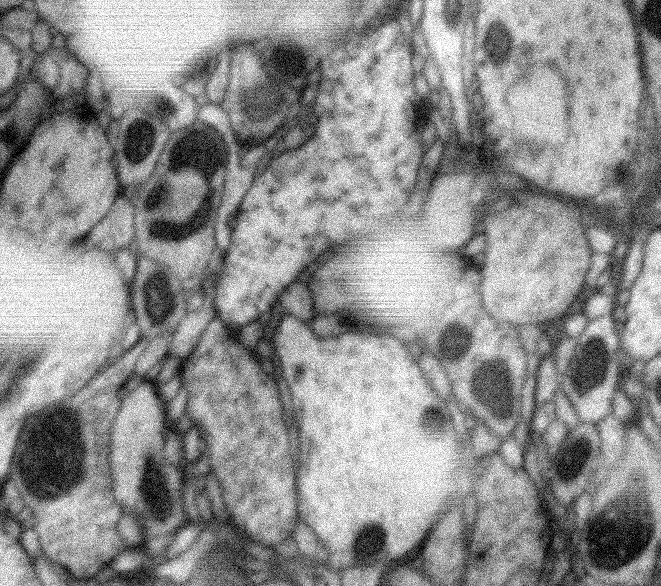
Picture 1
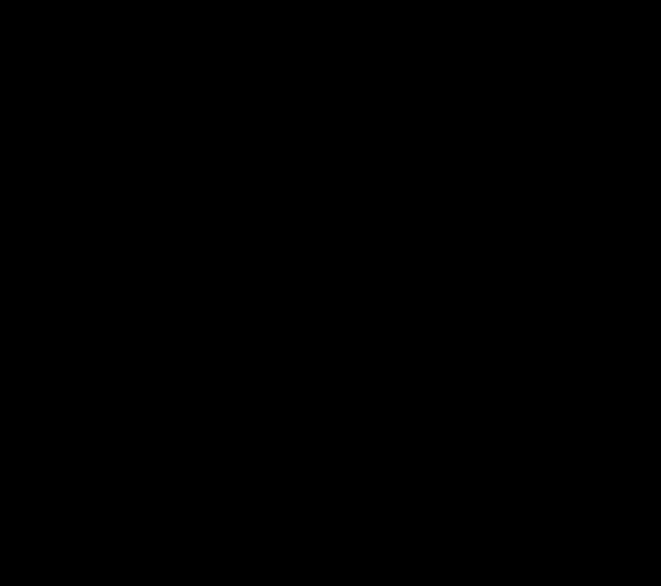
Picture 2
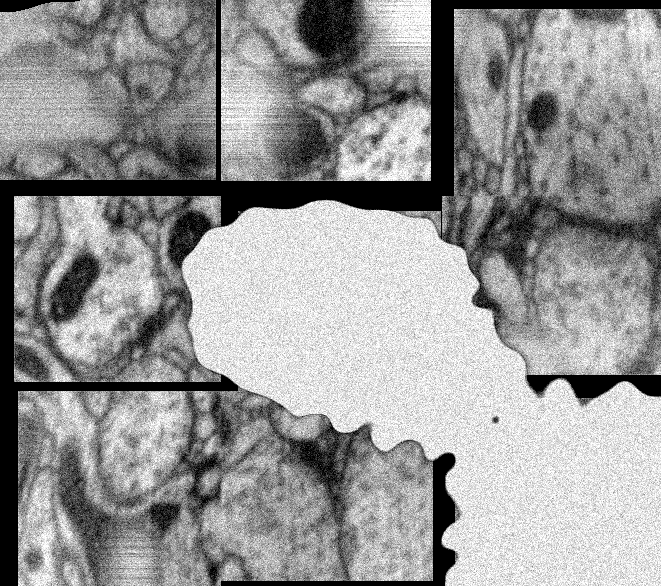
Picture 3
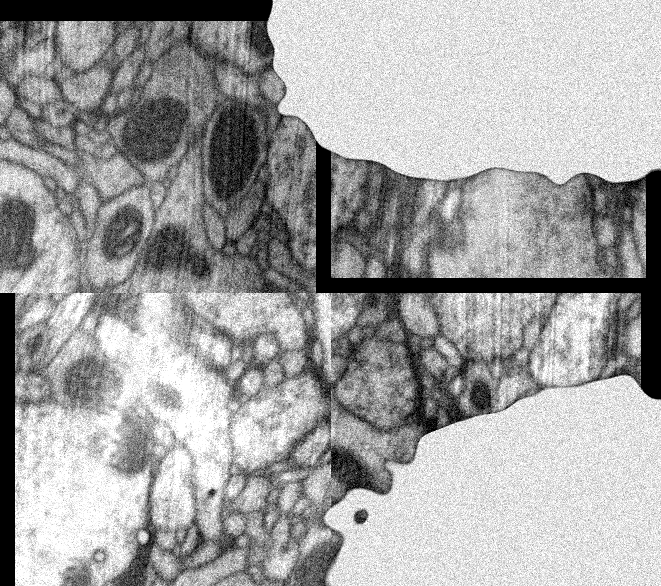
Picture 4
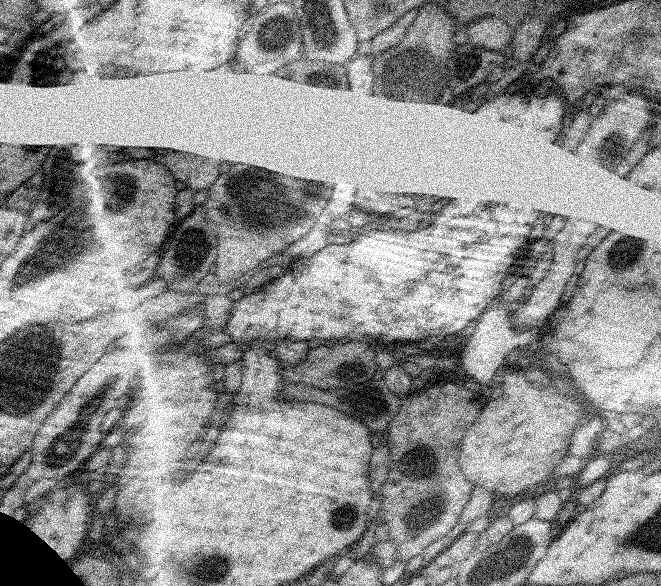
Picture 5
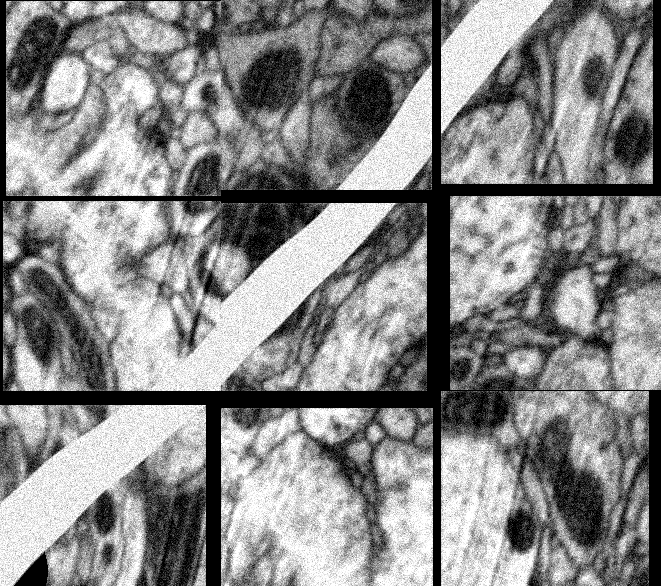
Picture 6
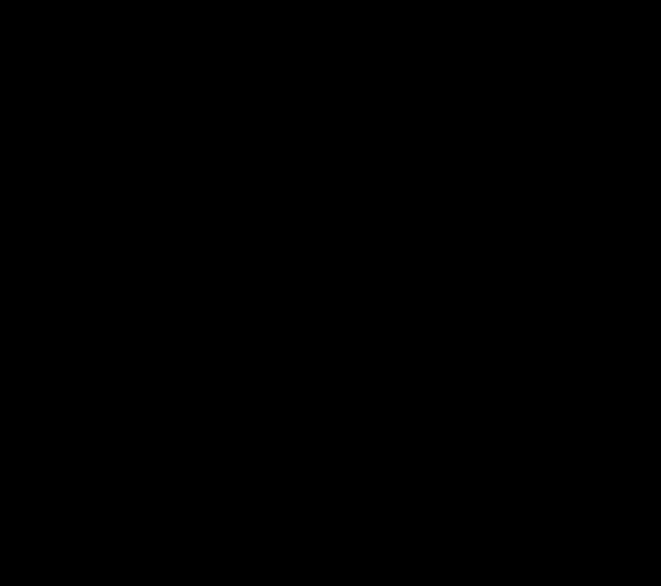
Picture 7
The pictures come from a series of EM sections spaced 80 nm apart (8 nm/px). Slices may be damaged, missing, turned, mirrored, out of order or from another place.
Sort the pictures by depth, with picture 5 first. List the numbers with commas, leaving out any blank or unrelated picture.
5, 1, 6, 3, 4

